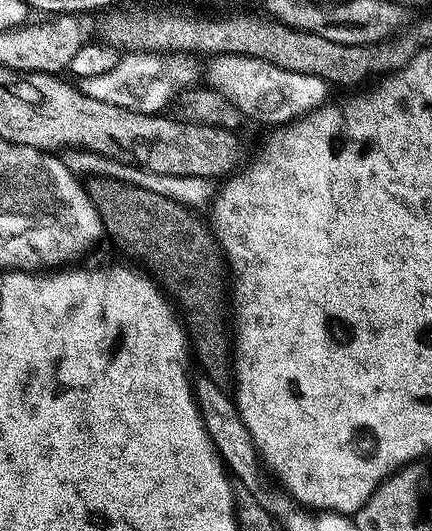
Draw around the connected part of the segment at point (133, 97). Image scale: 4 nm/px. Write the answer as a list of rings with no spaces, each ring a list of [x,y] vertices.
[[[138,50],[123,54],[109,73],[77,80],[78,91],[89,98],[95,98],[96,101],[108,102],[109,105],[122,106],[124,109],[139,111],[142,114],[157,115],[167,110],[165,107],[173,101],[174,95],[180,94],[183,90],[182,95],[187,89],[199,86],[199,60],[193,54]]]

